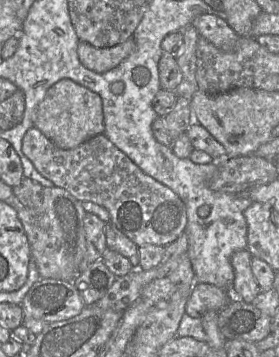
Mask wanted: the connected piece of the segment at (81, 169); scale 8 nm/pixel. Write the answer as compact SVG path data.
M33 126L23 137L22 150L38 172L55 186L65 189L81 202L90 201L107 209L110 222L138 247L166 247L185 230L186 208L178 195L145 174L104 134L73 149L61 149Z

